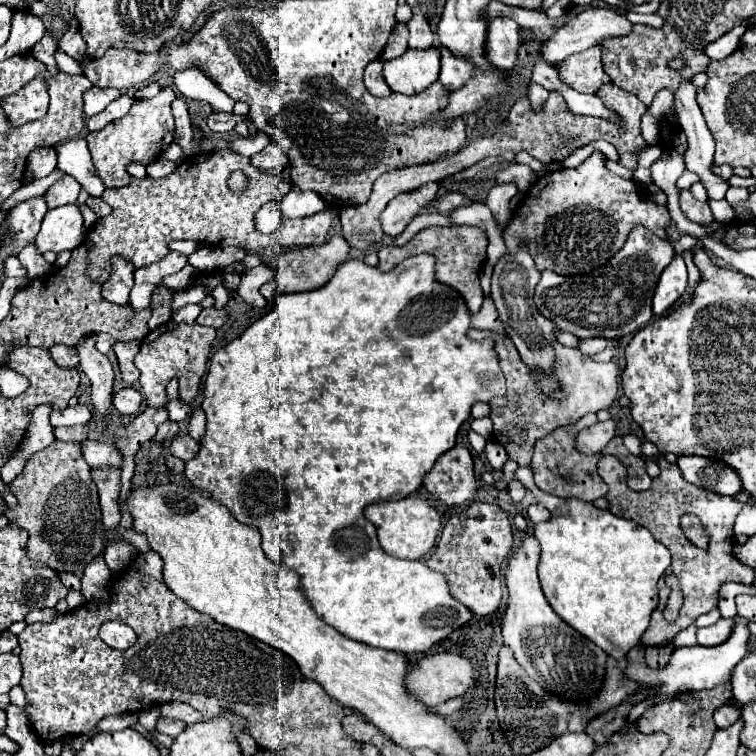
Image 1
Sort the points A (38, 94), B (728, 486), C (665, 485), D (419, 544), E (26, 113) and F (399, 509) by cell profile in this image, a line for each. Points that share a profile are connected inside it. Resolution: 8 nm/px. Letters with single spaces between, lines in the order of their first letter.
A E
B
C
D F

